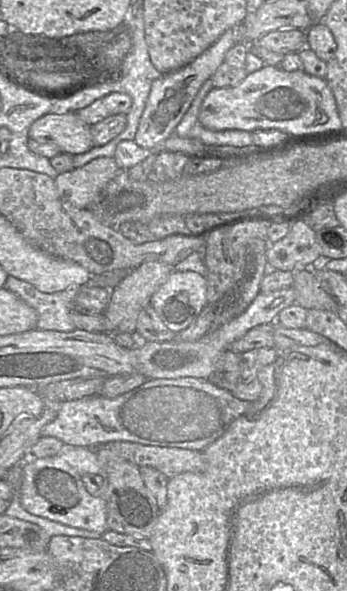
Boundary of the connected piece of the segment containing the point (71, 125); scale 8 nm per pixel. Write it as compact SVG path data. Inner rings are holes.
M75 112L47 114L35 120L29 128L28 137L40 143L52 143L61 153L82 154L94 147L90 125L83 122Z

